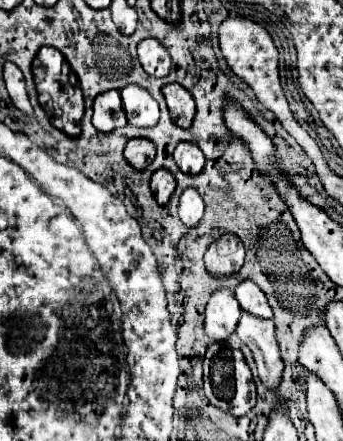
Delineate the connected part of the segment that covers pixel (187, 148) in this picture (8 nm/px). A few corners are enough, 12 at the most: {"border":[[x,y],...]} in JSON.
{"border":[[181,141],[173,153],[181,171],[197,175],[205,165],[203,151]]}

